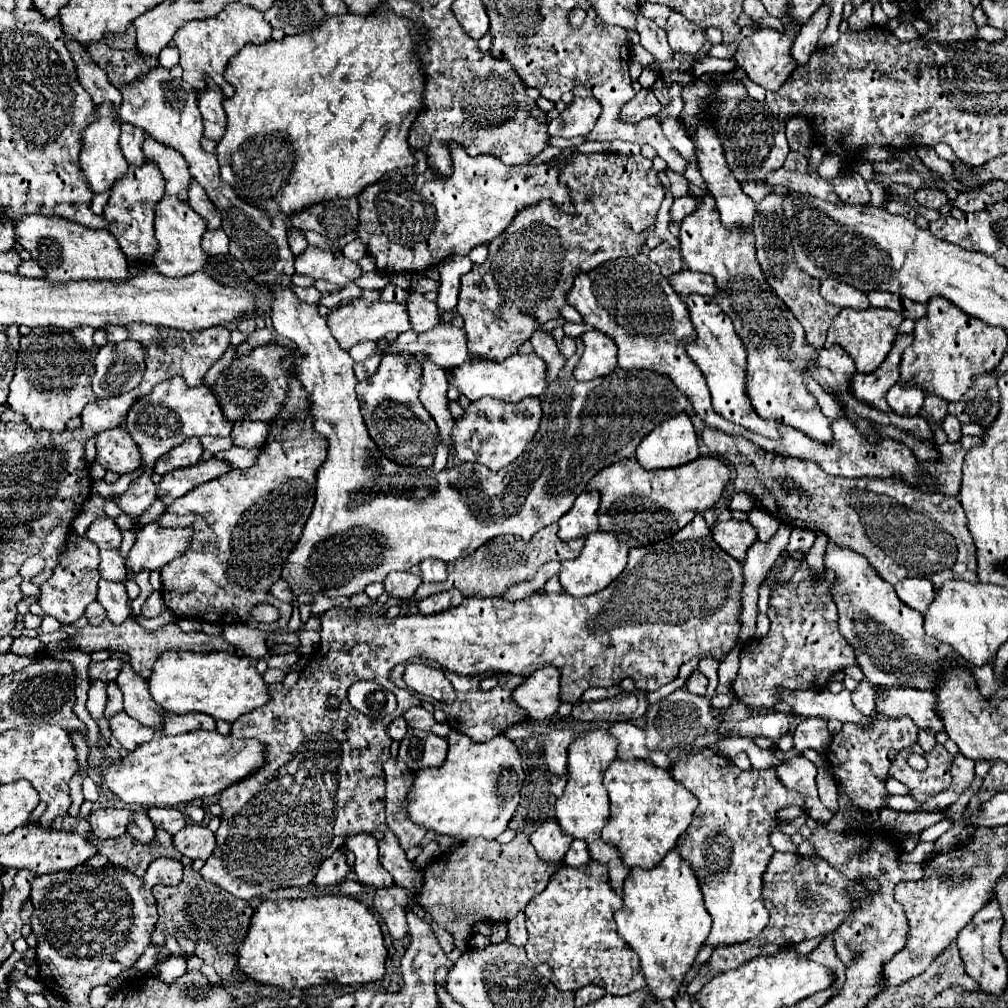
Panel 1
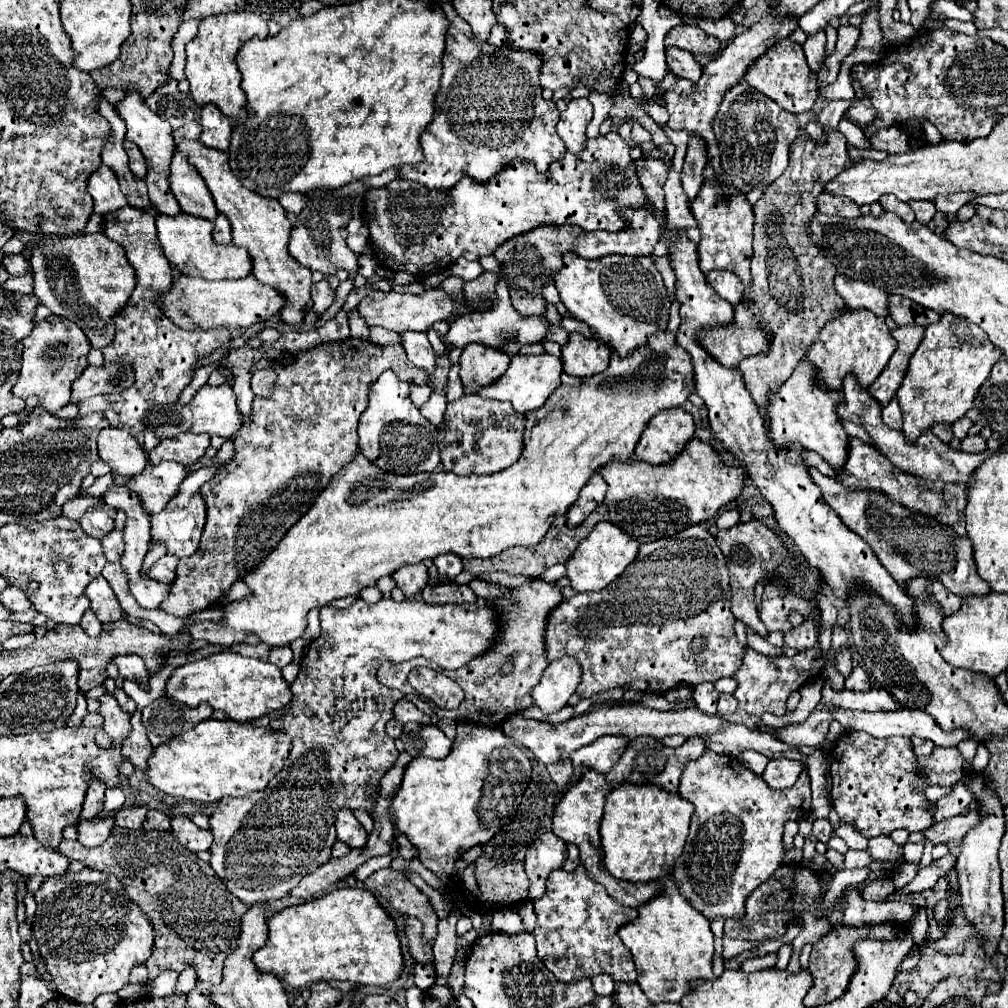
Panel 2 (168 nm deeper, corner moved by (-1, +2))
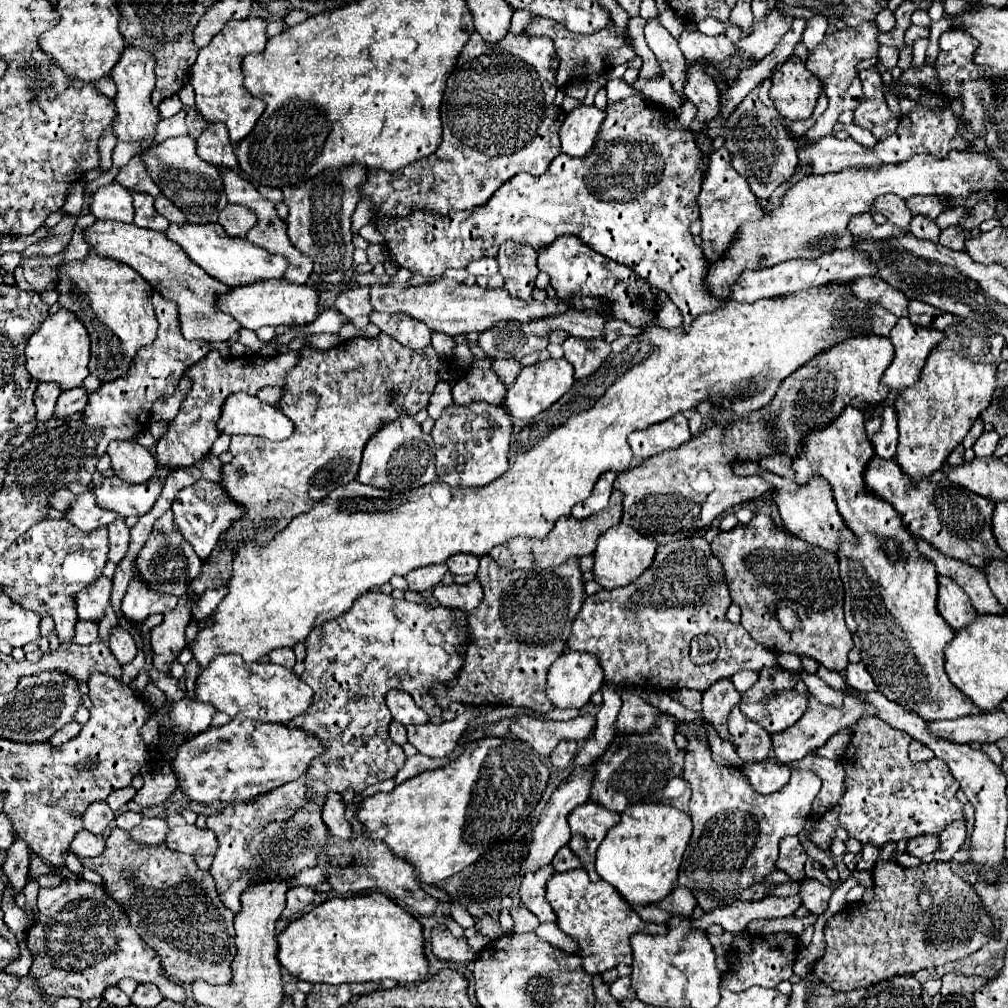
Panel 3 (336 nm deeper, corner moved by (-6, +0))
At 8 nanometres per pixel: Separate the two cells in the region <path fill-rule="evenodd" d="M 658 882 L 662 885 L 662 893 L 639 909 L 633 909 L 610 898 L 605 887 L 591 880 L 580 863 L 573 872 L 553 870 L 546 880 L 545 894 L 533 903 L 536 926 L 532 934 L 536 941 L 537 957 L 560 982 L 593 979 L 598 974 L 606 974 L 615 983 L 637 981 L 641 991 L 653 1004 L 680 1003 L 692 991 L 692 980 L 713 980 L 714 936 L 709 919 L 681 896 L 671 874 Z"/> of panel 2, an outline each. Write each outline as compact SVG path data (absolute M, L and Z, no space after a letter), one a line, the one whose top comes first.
M580 863L573 872L565 872L562 869L550 872L545 887L545 894L533 903L536 926L532 934L536 941L537 957L545 964L547 970L552 972L557 980L566 983L584 978L593 979L598 974L609 975L615 983L635 982L637 970L629 948L623 944L618 931L625 924L639 917L638 909L622 906L617 900L610 898L605 887L591 880Z
M671 874L664 876L658 882L662 885L662 893L641 905L638 909L639 917L621 927L618 934L632 955L637 970L637 984L650 1002L680 1003L680 1000L692 991L692 980L713 980L714 936L709 927L709 919L681 896Z

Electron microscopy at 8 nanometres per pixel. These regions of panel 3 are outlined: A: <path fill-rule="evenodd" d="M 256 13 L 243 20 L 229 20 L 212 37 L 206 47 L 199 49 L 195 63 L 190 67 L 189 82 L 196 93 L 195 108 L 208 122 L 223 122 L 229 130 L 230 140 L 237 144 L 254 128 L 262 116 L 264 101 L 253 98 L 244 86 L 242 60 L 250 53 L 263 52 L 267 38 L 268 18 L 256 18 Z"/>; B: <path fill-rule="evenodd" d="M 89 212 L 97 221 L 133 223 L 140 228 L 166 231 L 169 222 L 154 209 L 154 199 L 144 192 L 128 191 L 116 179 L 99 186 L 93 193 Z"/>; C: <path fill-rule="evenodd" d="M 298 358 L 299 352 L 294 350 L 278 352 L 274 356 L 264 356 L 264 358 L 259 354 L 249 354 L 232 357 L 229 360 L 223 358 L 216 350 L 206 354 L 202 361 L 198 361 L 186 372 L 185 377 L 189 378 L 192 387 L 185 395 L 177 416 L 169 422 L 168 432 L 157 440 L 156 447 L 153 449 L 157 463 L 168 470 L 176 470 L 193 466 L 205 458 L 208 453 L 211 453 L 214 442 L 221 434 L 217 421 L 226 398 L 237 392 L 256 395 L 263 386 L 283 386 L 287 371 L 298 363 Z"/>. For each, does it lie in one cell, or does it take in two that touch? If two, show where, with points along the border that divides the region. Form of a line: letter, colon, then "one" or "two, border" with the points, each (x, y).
A: one
B: two, border (131, 191), (130, 195), (134, 208), (133, 222)
C: one

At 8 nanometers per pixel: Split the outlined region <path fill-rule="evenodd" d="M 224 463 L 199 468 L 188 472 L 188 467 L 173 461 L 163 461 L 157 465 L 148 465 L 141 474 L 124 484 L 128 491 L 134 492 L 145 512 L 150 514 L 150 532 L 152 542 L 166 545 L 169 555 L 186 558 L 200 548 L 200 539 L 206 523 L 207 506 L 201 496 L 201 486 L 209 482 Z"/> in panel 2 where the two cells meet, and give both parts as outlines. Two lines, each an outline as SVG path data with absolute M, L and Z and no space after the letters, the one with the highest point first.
M163 461L157 465L149 464L141 474L124 485L139 497L145 512L153 515L161 512L169 500L177 495L177 489L188 474L188 467L173 461Z
M213 463L213 466L199 468L190 472L177 489L177 495L157 514L150 515L150 532L152 542L166 545L169 555L186 558L195 554L200 548L200 539L206 523L207 506L201 496L201 486L209 482L224 463Z

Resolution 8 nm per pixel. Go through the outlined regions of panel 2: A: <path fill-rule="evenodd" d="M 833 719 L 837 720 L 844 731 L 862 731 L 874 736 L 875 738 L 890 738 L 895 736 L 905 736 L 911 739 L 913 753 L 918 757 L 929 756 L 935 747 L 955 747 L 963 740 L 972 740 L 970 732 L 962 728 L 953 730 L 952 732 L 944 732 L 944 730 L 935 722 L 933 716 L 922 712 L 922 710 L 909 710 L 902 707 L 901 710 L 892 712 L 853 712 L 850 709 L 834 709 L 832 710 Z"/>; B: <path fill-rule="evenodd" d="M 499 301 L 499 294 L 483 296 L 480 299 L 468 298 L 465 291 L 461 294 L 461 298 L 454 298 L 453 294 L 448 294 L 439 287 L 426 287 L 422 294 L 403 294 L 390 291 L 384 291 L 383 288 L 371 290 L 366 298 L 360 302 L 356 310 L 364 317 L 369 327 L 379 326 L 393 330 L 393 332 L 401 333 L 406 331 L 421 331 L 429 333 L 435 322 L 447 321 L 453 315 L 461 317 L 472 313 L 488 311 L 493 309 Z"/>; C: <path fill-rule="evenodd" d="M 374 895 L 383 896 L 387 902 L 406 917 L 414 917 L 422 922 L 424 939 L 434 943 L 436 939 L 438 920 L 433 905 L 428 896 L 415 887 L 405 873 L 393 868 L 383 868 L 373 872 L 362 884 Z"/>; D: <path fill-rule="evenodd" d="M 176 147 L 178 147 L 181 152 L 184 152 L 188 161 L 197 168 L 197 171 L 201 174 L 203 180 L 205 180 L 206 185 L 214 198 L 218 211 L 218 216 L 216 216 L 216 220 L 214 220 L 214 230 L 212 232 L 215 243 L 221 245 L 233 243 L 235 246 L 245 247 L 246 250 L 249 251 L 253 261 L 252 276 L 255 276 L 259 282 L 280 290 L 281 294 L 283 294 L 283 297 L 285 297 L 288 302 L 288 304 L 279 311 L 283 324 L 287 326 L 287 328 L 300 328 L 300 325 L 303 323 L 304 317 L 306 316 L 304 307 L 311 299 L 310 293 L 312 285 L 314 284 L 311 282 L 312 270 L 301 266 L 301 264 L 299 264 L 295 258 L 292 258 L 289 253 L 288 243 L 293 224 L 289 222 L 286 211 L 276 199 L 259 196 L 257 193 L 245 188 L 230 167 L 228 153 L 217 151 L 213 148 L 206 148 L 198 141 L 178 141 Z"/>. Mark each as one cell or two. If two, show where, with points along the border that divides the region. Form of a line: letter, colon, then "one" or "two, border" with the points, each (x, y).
A: two, border (910, 738), (912, 736), (923, 737), (929, 739), (936, 746)
B: one
C: one
D: two, border (218, 213), (220, 212), (230, 224), (232, 242)

